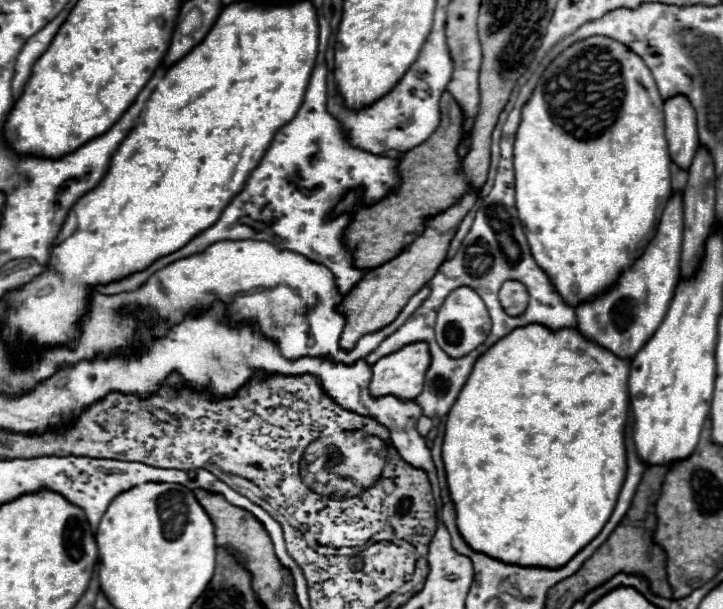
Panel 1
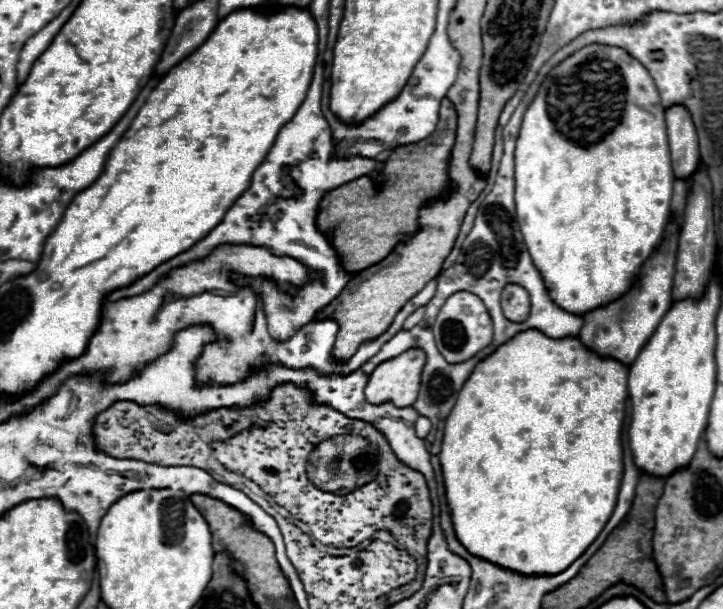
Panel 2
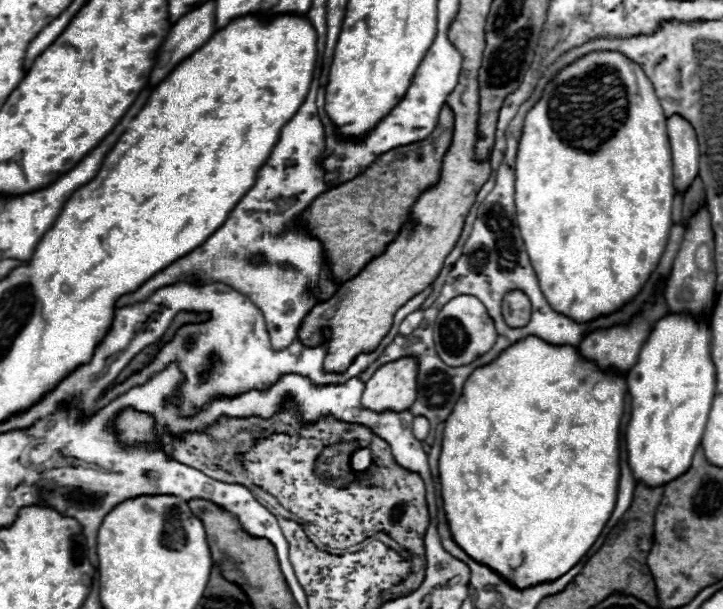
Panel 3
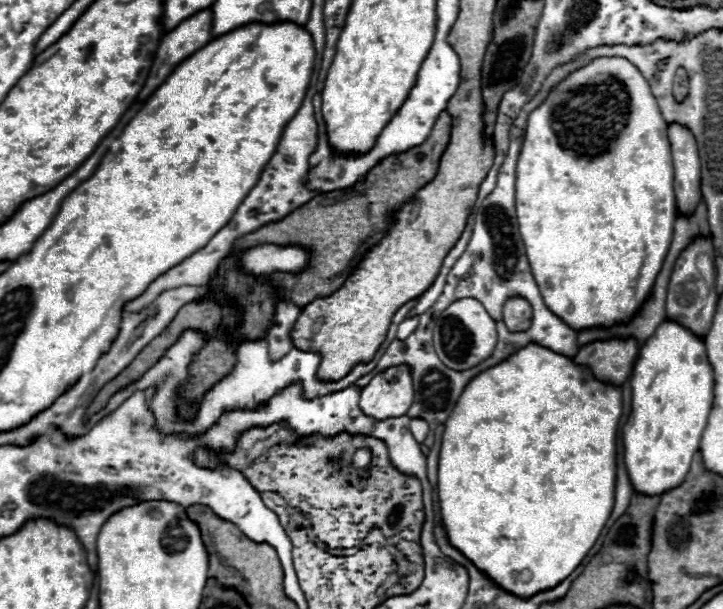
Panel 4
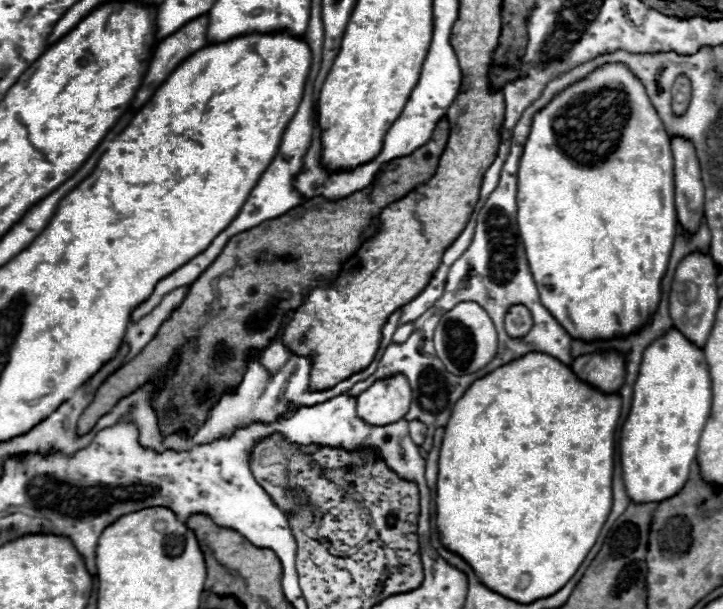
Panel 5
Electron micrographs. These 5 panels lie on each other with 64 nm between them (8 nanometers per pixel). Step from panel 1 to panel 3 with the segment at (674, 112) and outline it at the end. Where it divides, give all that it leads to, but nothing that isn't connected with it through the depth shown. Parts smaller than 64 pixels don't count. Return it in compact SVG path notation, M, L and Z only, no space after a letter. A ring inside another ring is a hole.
M682 116L668 118L668 138L672 148L672 162L674 162L674 180L678 190L686 190L688 184L698 176L698 138L688 120Z

